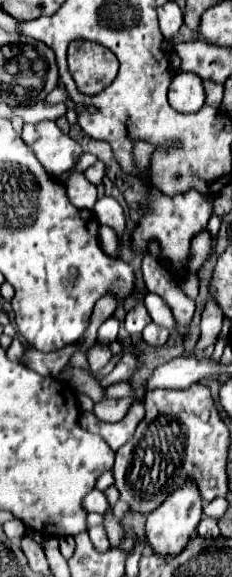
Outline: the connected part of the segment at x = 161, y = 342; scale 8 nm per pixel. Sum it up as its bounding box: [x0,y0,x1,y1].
[143,322,169,348]

